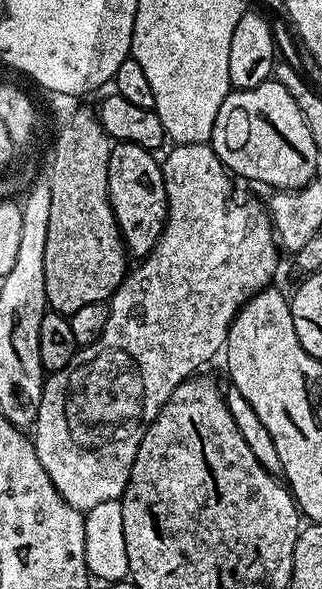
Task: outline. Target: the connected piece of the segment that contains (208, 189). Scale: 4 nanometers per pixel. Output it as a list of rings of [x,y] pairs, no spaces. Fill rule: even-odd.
[[[174,144],[171,152],[161,161],[163,177],[166,179],[167,188],[167,218],[163,226],[162,236],[158,240],[150,254],[141,261],[138,269],[131,271],[122,285],[110,297],[110,313],[108,314],[108,326],[104,326],[104,334],[96,342],[79,347],[78,353],[64,366],[64,370],[51,372],[45,377],[42,385],[42,397],[40,398],[40,410],[32,429],[34,449],[40,458],[40,466],[48,470],[48,478],[52,478],[52,486],[73,508],[85,514],[90,508],[100,502],[117,500],[126,491],[126,483],[130,480],[130,471],[134,465],[136,454],[140,450],[140,442],[144,434],[152,426],[152,422],[160,414],[160,410],[170,400],[170,395],[184,381],[191,379],[214,355],[221,353],[226,347],[226,335],[230,333],[230,323],[238,309],[254,295],[262,291],[271,283],[274,271],[278,268],[279,245],[276,243],[273,222],[267,209],[257,204],[254,200],[237,200],[234,197],[234,188],[230,185],[231,173],[220,162],[220,158],[210,147],[205,144]]]

